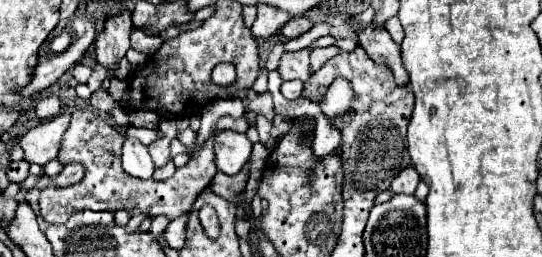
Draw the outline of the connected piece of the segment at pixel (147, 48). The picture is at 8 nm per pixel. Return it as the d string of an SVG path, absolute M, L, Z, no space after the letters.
M135 29L135 31L131 33L131 47L133 47L135 51L141 51L141 53L147 55L147 57L151 57L153 51L155 51L157 47L161 47L161 45L163 45L163 39L161 39L161 37L149 37L149 35L145 35L141 29Z

